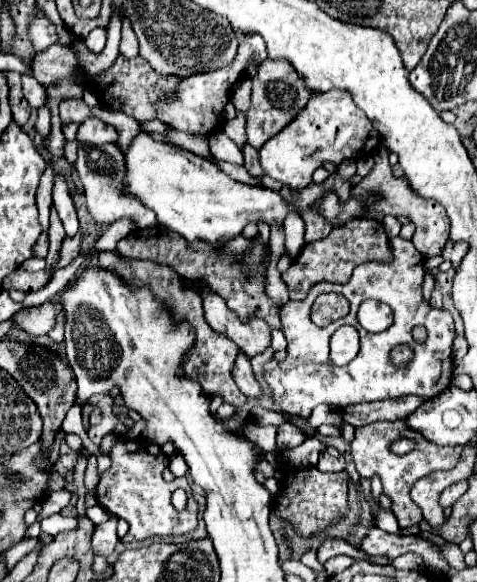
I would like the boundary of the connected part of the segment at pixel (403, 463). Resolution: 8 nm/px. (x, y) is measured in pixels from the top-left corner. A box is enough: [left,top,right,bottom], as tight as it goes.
[361,420,461,528]

